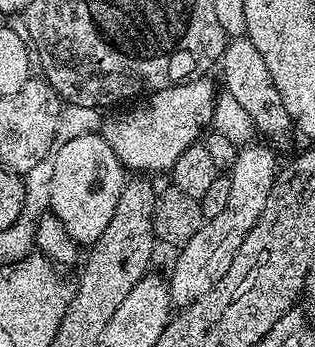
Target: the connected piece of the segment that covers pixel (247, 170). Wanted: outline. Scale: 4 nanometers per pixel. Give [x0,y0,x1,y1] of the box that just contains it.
[168,142,279,310]

